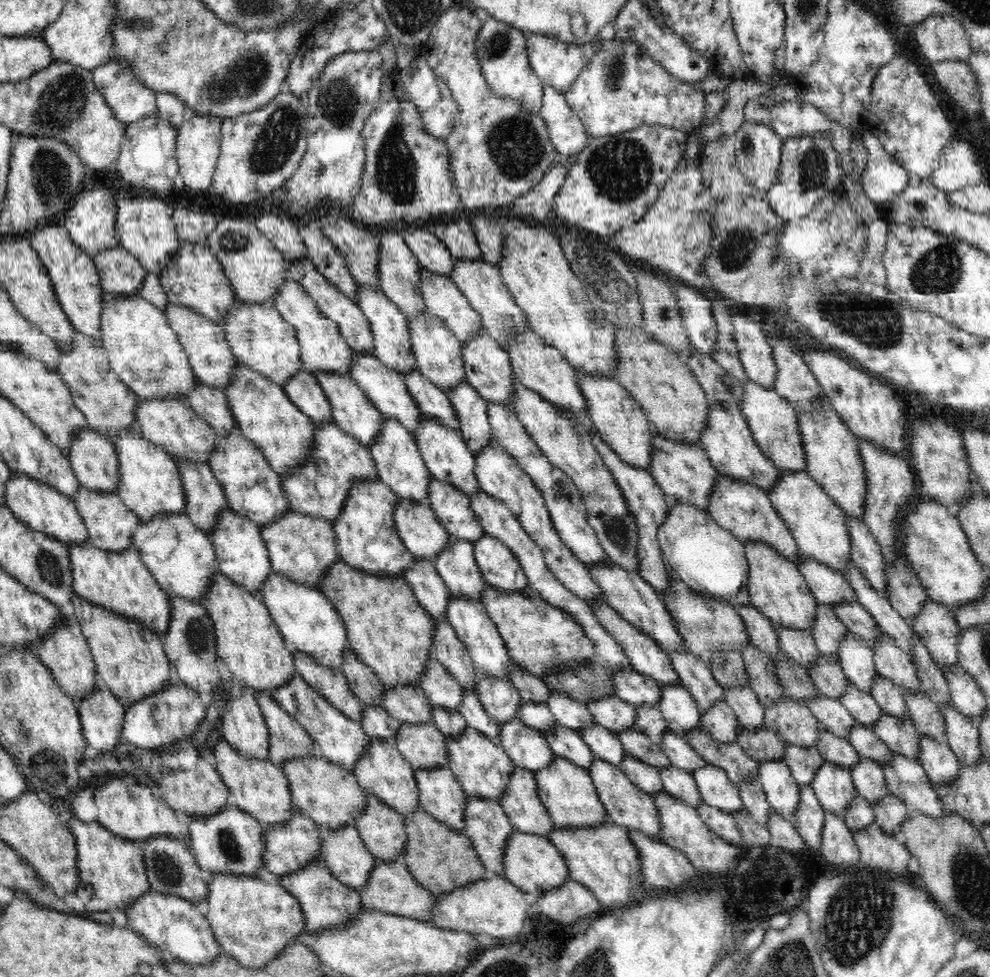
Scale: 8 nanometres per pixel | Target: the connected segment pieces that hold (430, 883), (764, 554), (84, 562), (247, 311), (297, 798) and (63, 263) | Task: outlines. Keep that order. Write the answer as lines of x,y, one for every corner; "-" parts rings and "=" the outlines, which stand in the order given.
418,808
414,814
404,816
404,822
408,843
402,859
406,861
410,873
424,888
439,896
484,878
485,866
473,848
470,838
463,832
442,824
422,808
=
748,540
744,542
744,548
748,557
748,591
752,604
769,618
775,627
810,631
812,622
816,618
818,601
810,591
799,567
763,542
=
134,545
126,546
122,552
102,550
96,546
68,546
72,586
75,594
96,606
131,618
153,630
160,638
166,636
172,620
172,603
168,592
160,587
156,577
144,565
=
235,301
226,322
222,324
230,349
240,364
258,372
276,384
286,384
298,372
305,369
301,360
300,345
294,325
286,322
280,312
269,305
=
312,756
286,760
280,768
289,781
292,804
301,811
302,816
311,818
322,829
338,830
364,814
366,795
359,786
355,775
342,766
324,757
=
64,226
39,227
27,236
27,240
45,265
52,279
57,300
77,332
101,338
100,316
105,295
100,274
91,256
72,241
69,231

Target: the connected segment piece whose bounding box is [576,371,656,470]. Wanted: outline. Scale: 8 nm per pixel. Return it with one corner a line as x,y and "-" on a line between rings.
576,371
580,389
586,397
588,417
594,423
594,430
608,446
628,464
646,470
652,462
652,438
654,428
646,418
644,409
614,378
594,377
582,371

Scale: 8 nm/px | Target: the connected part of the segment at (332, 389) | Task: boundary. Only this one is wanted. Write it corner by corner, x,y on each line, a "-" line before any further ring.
308,370
310,374
315,376
318,383
322,385
330,407
332,407
333,421
338,428
354,437
360,444
370,446
376,442
380,430
382,430
382,422
384,422
383,414
372,404
372,401
366,396
366,393
360,389
358,383
354,381
350,375
338,375
338,373
316,373
316,371

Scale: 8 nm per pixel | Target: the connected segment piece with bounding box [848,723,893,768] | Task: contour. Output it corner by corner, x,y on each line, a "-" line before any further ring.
857,723
854,729
851,730
850,739
848,740
861,758
875,760
882,765
882,768
892,758
893,754
891,754
890,748
881,741
872,729
868,729
864,725

